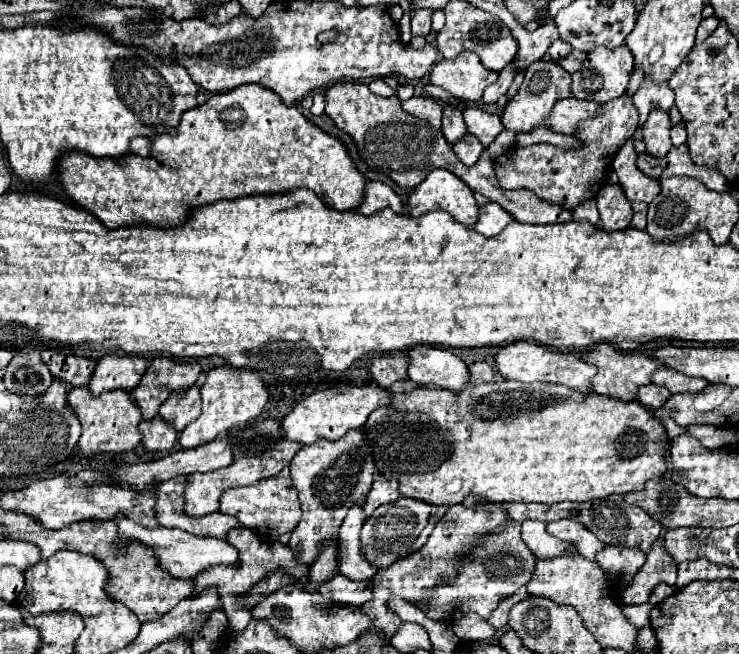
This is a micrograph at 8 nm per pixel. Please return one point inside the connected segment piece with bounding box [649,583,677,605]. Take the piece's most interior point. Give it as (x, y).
(662, 591)

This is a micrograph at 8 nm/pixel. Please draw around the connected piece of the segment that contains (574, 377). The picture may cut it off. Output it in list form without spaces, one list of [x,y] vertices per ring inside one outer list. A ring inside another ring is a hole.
[[[517,341],[507,347],[501,347],[495,355],[495,367],[505,379],[513,379],[519,383],[533,383],[533,381],[561,383],[561,385],[567,385],[569,389],[581,391],[583,395],[591,393],[591,379],[597,371],[597,367],[587,363],[583,357],[579,357],[579,353],[549,351],[547,347],[535,345],[531,341]]]

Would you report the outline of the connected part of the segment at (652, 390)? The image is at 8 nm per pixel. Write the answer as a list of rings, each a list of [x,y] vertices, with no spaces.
[[[645,385],[643,389],[639,389],[637,393],[639,401],[651,409],[661,409],[665,405],[665,401],[671,397],[669,389],[665,387],[657,387],[657,385]]]

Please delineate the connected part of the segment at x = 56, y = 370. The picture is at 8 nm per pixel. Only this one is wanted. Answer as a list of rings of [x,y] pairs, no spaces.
[[[43,351],[43,363],[49,367],[55,379],[71,385],[71,387],[85,387],[93,369],[95,359],[77,357],[71,353],[57,353],[57,351]]]

